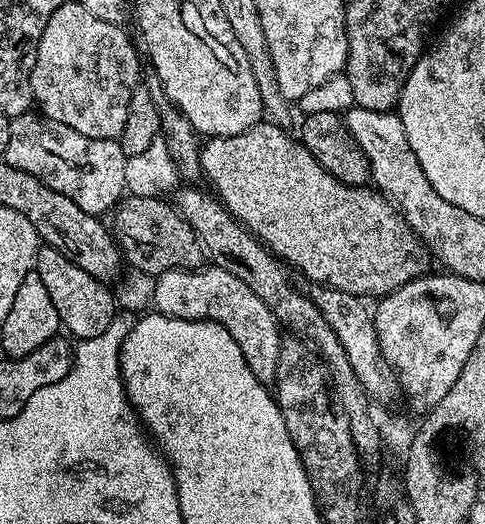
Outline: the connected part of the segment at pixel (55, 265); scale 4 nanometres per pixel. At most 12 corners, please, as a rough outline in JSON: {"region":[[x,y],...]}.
{"region":[[55,248],[38,249],[40,274],[71,337],[102,336],[116,296]]}

